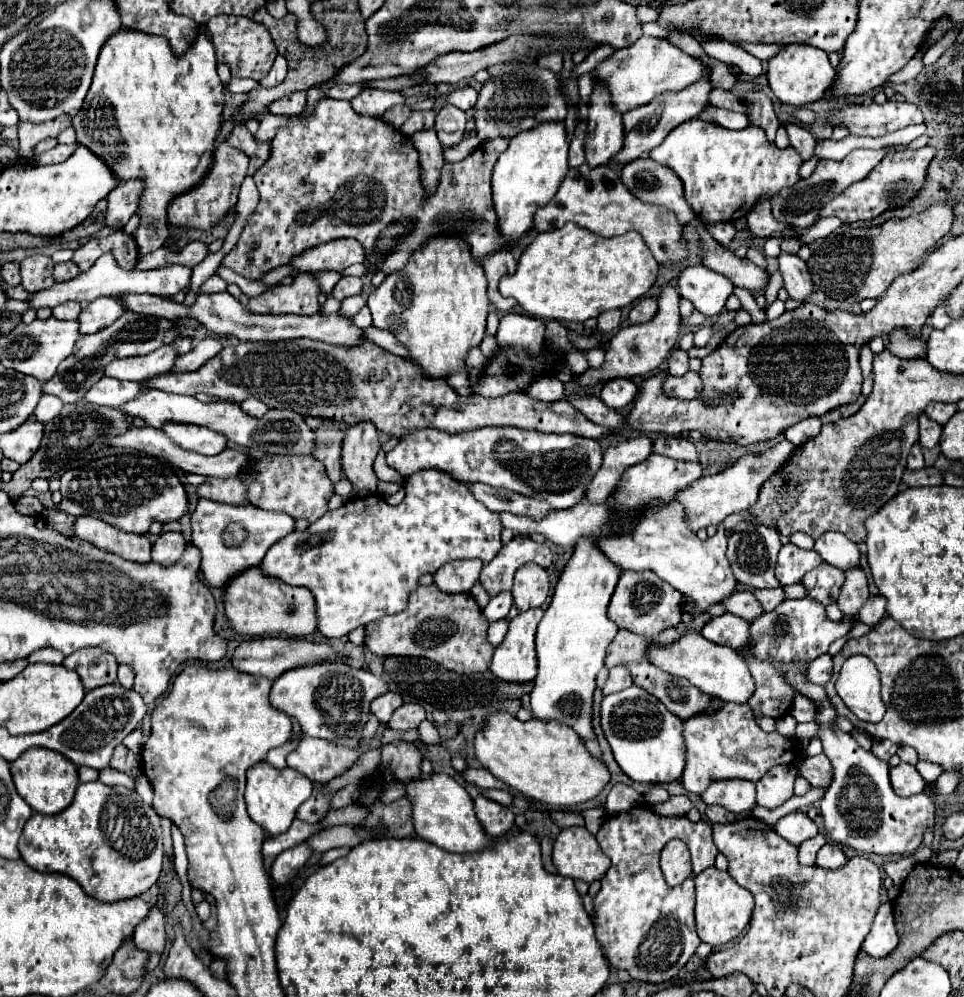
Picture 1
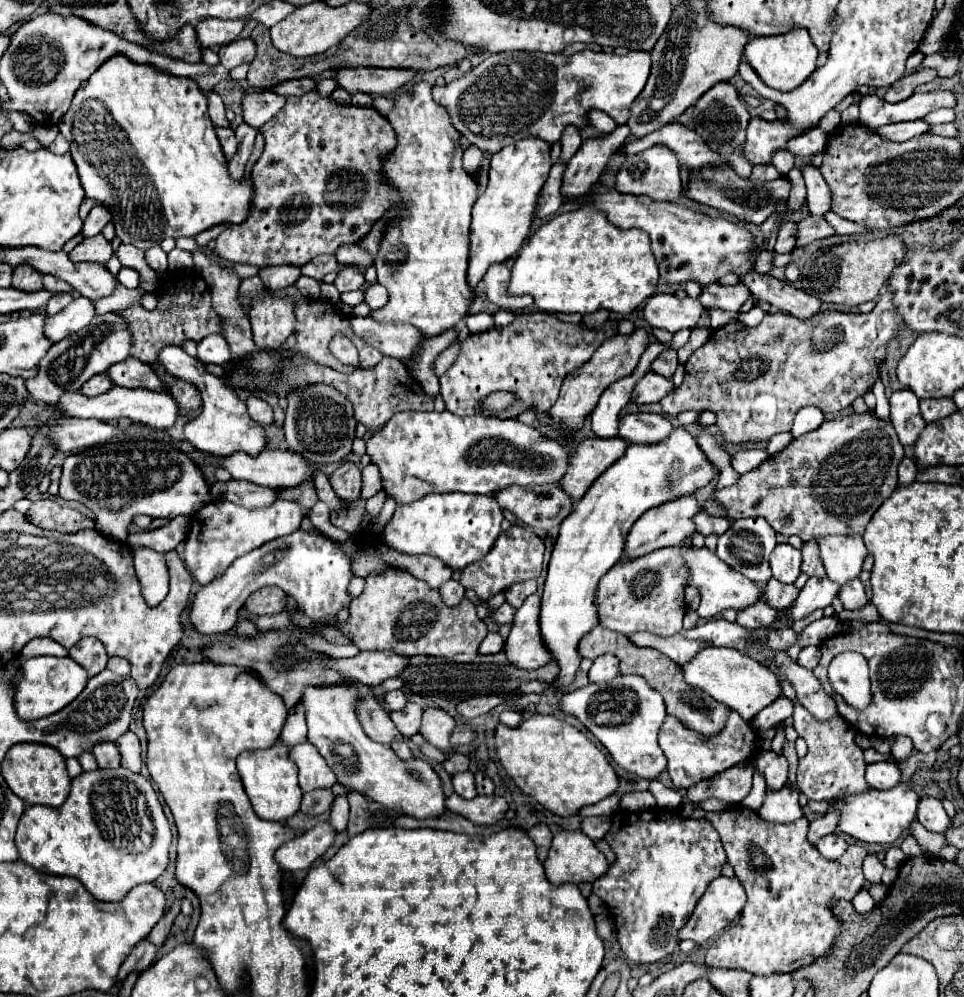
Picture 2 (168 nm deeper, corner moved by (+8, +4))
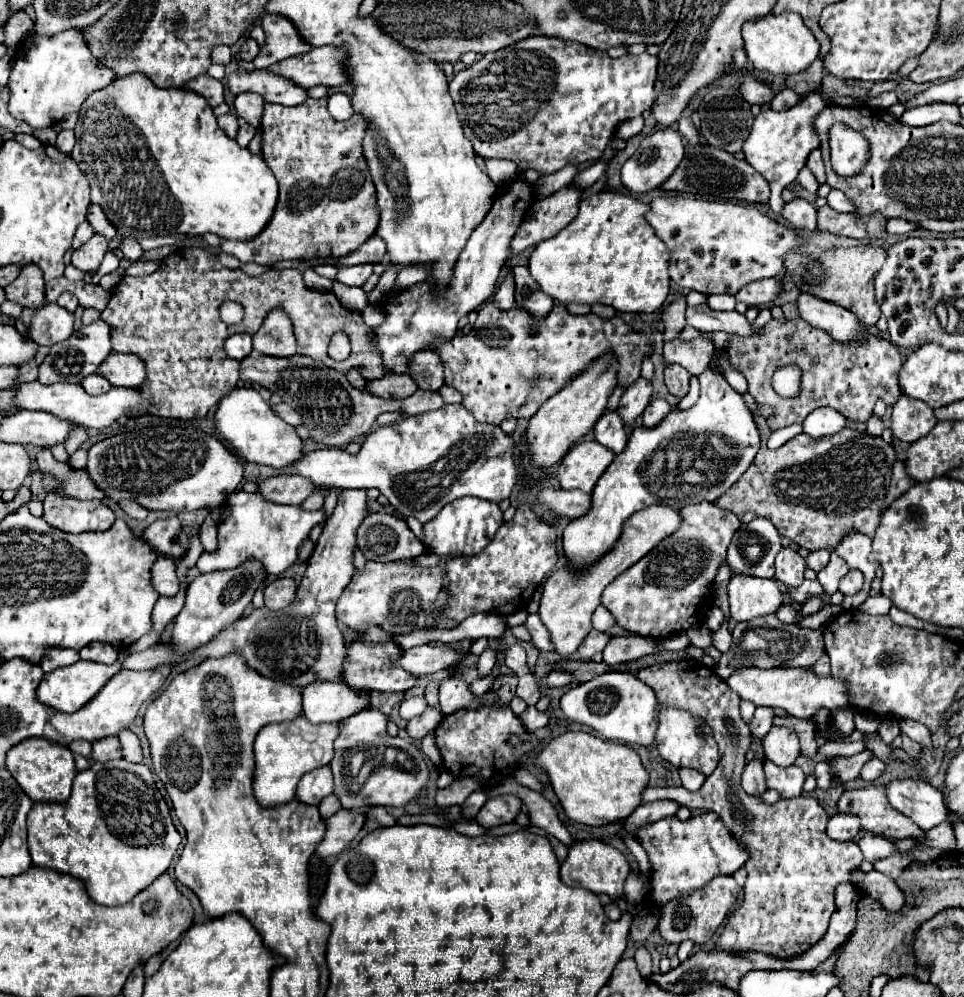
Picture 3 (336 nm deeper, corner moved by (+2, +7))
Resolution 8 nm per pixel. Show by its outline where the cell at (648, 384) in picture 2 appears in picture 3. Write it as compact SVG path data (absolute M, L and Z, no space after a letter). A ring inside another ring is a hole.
M638 378L630 388L626 388L618 406L618 412L626 424L634 422L634 418L638 418L644 412L646 404L650 402L652 392L654 392L652 382L646 378Z

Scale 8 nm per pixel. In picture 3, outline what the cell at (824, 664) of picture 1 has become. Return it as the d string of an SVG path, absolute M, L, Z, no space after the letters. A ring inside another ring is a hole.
M774 616L754 618L750 622L738 622L732 630L732 646L728 654L724 654L716 662L716 674L720 678L726 678L732 674L732 670L742 666L760 666L760 668L776 668L776 666L800 666L810 668L822 654L824 654L824 632L822 630L806 630L798 628L794 624L782 624ZM760 632L760 638L750 638L752 634Z

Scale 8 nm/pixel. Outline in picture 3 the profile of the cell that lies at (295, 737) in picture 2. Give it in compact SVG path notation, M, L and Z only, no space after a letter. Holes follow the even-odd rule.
M314 682L302 690L302 716L312 724L338 722L368 708L366 696L354 696L342 684Z

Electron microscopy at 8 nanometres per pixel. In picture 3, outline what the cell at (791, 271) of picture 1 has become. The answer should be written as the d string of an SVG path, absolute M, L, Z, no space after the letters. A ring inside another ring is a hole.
M796 198L792 202L786 202L782 210L782 218L790 228L814 232L816 230L816 206L810 204L804 198Z

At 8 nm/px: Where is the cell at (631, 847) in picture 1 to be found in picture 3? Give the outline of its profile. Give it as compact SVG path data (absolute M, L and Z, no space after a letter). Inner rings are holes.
M714 812L692 816L686 822L678 820L676 816L662 818L638 828L636 840L648 852L652 864L648 902L656 908L668 904L670 900L690 896L690 892L702 888L718 874L734 874L748 858L728 828L722 824L720 816Z

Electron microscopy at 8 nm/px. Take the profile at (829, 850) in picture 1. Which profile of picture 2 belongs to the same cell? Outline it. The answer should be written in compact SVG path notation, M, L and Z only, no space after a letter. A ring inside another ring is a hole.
M830 833L830 835L824 835L822 839L818 839L816 847L820 849L820 853L822 853L824 857L828 857L828 859L838 859L838 857L846 851L848 843L844 841L844 837L842 837L840 833Z

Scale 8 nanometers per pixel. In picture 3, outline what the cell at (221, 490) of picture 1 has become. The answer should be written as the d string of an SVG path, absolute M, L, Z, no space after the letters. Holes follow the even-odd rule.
M278 474L260 482L258 494L264 500L270 500L276 504L302 504L314 488L318 486L314 486L310 480L304 480L300 476Z

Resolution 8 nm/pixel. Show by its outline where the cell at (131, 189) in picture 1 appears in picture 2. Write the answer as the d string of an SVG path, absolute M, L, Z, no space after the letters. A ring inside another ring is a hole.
M96 205L96 207L90 211L90 215L86 217L86 221L84 221L82 235L86 235L86 237L94 237L94 235L98 235L98 233L102 231L102 227L104 227L108 221L110 221L108 211L104 211L104 207Z

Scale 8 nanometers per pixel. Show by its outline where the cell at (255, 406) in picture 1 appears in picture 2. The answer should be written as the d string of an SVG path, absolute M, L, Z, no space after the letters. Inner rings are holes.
M250 395L246 399L246 407L248 407L248 413L252 415L252 419L256 423L260 423L260 425L272 425L274 423L274 411L266 401Z

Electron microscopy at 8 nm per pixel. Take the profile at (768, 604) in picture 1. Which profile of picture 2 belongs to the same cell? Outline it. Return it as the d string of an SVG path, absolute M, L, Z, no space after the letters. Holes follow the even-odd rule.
M770 579L770 581L766 583L766 589L764 589L766 603L772 605L774 609L778 609L778 611L788 609L788 607L796 601L798 593L800 593L800 591L798 591L794 585L784 585L784 583L776 581L776 579Z

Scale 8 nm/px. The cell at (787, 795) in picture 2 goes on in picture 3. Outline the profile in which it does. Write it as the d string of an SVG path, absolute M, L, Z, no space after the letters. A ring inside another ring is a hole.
M764 762L766 772L766 786L768 790L776 790L780 798L798 798L802 794L802 784L806 780L804 772L798 766L780 768L774 762Z

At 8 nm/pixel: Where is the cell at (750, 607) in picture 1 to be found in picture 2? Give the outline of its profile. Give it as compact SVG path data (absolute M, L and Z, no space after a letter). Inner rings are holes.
M758 601L756 605L738 611L738 625L740 627L748 627L748 629L756 629L756 627L768 627L774 619L776 619L778 611L768 607L766 601Z

